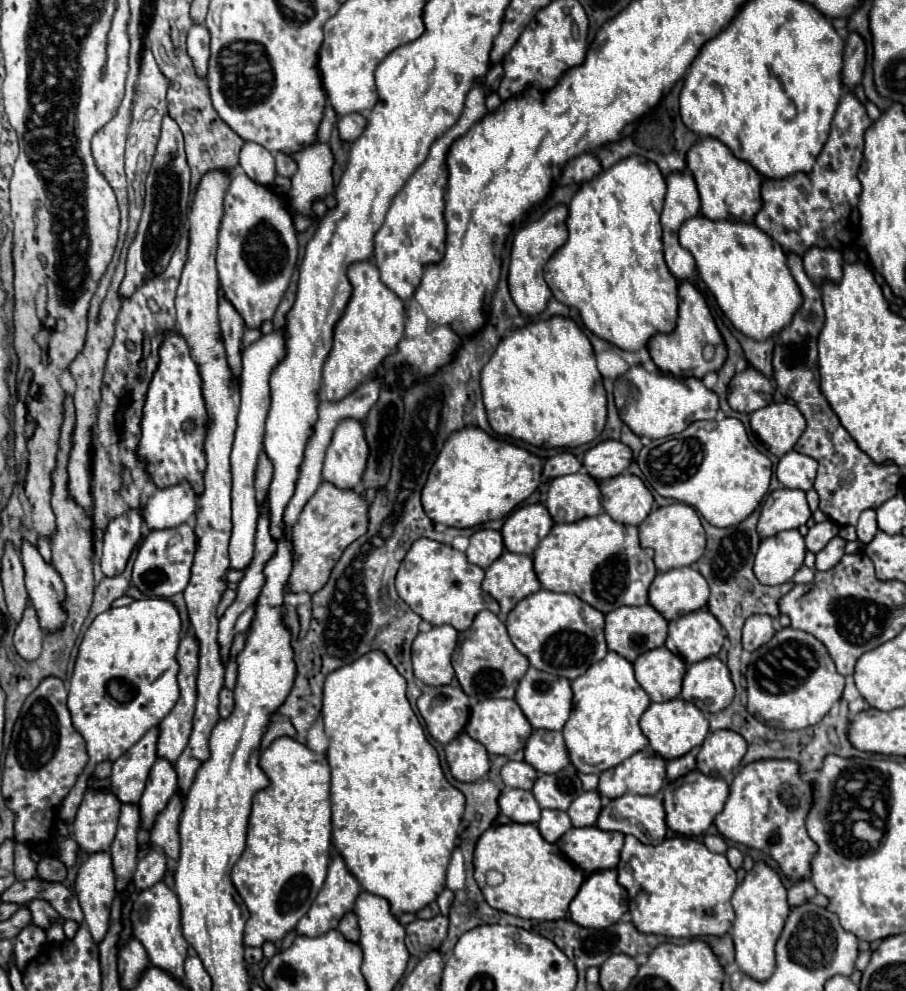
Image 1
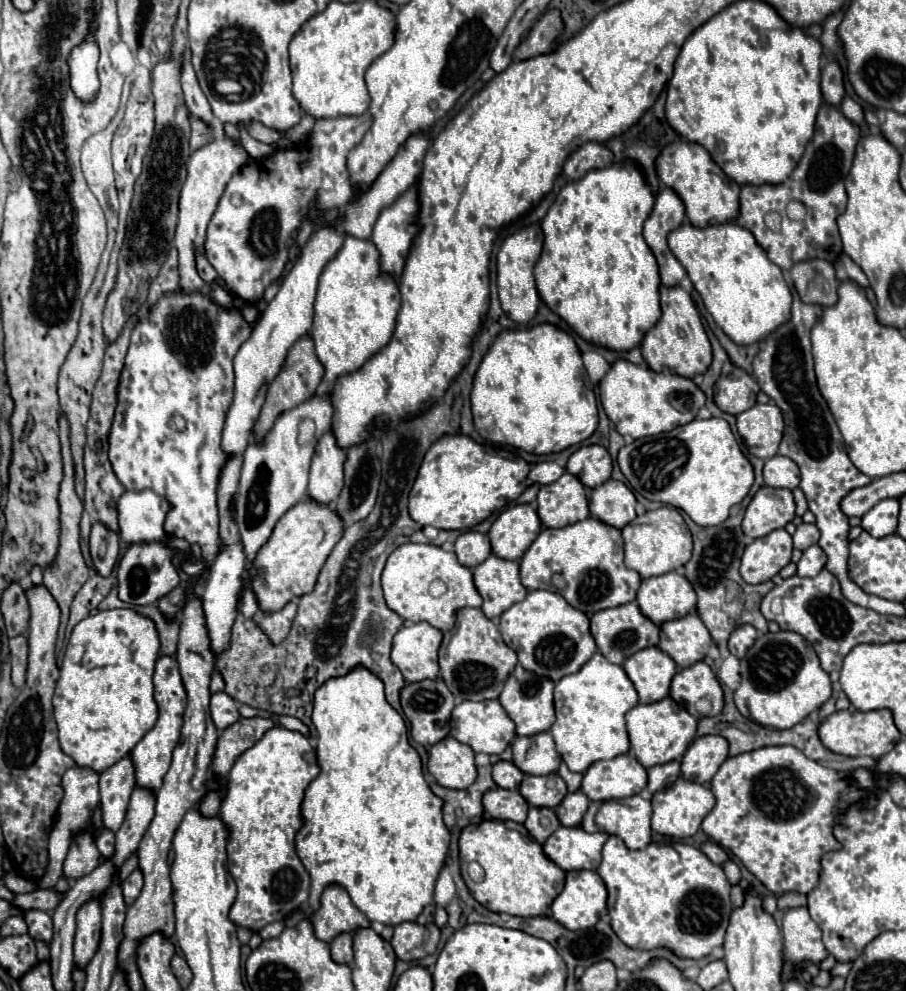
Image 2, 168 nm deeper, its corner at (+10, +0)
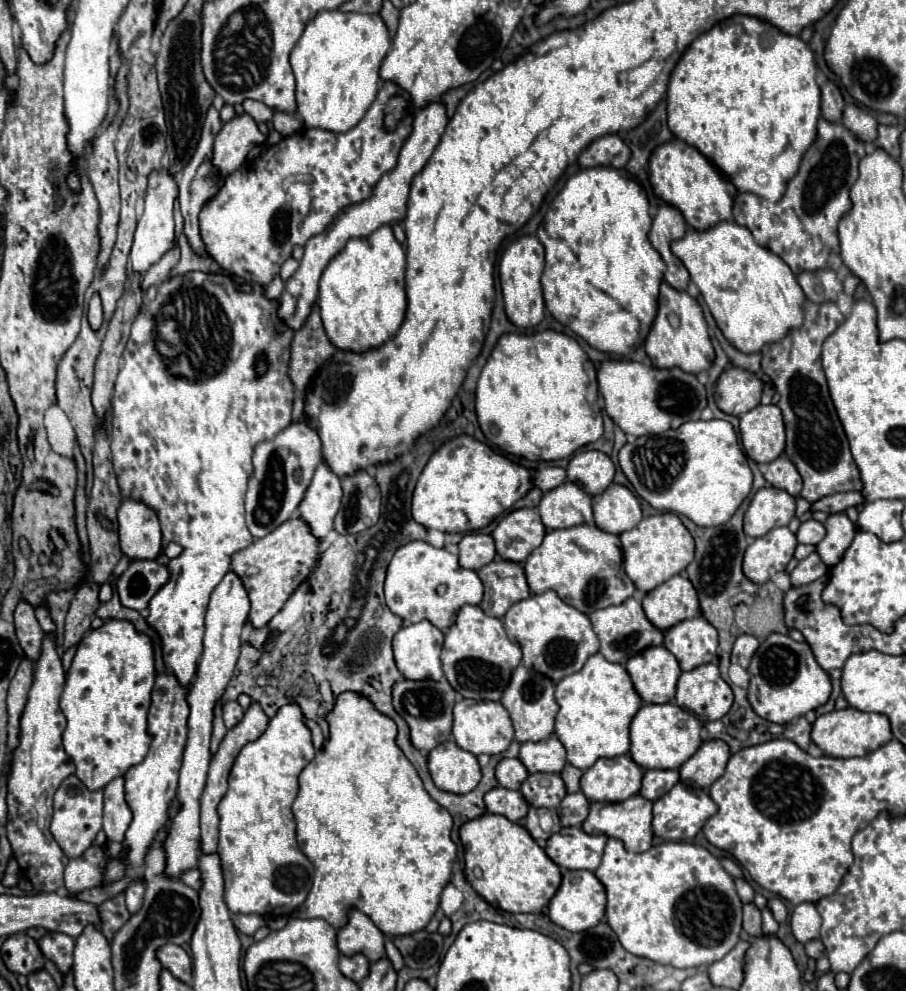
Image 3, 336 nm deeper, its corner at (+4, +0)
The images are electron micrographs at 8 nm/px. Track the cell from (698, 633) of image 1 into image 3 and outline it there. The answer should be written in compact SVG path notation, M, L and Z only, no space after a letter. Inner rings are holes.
M686 619L664 633L664 647L678 659L682 671L712 663L718 649L718 631L704 619Z

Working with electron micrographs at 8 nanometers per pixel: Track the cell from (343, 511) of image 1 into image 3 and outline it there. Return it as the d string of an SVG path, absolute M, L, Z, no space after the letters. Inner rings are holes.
M290 519L282 523L278 529L268 533L262 539L256 539L246 549L234 553L232 557L232 571L240 577L244 583L248 597L250 597L250 613L248 621L254 625L254 629L266 627L268 621L282 609L282 605L288 601L292 591L308 579L312 573L312 567L316 565L320 543L312 537L308 525L302 519Z

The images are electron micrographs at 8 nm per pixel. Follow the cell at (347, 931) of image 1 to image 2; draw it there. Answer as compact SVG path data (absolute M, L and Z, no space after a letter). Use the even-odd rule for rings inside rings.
M340 933L330 941L330 949L332 949L332 959L336 963L346 963L352 965L352 935L350 933Z

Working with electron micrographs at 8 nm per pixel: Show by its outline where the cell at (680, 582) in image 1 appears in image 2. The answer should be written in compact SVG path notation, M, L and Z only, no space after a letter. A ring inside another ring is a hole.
M670 571L658 577L642 579L636 601L640 611L650 621L662 625L664 621L680 619L690 613L696 607L696 593L684 575Z

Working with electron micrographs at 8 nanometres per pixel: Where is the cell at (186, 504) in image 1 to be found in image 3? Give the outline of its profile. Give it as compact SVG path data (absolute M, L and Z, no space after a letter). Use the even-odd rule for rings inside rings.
M124 499L118 509L120 549L128 559L156 559L162 549L158 515L142 501Z

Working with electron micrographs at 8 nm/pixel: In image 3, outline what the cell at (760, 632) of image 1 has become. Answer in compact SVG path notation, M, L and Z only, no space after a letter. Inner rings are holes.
M740 635L732 647L732 663L738 663L742 669L746 669L756 649L758 639L754 635Z

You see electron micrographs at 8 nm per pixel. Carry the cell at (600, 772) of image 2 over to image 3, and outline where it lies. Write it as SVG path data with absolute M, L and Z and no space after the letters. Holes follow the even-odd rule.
M630 755L614 759L598 759L582 773L580 789L588 801L616 803L640 791L644 771L632 761Z

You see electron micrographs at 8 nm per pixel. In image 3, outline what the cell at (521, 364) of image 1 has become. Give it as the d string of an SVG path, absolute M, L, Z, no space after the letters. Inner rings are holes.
M538 331L532 335L506 333L490 353L476 387L476 415L484 437L504 453L530 461L558 461L570 457L580 447L598 441L603 435L603 411L598 405L596 369L576 339L556 333Z

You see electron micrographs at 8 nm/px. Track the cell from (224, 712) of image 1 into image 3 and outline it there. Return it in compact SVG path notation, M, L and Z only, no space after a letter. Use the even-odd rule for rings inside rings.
M228 701L228 703L224 703L222 713L224 713L224 723L226 723L228 729L234 727L234 725L244 717L244 709L242 709L236 701Z

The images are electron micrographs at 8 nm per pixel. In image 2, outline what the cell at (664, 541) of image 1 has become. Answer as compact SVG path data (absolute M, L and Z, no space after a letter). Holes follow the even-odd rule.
M660 507L654 511L646 511L644 515L636 517L622 529L624 537L624 563L628 569L640 573L642 579L664 575L668 571L676 571L692 557L692 535L690 529L674 507Z

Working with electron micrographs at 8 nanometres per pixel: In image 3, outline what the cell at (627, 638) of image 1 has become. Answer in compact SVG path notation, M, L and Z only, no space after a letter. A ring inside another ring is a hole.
M630 597L626 599L622 605L610 605L606 609L598 609L590 615L594 633L600 639L600 653L612 661L612 663L626 663L628 657L640 653L646 647L652 645L662 645L662 637L664 633L660 629L656 629L644 615L642 605L638 603L638 599Z

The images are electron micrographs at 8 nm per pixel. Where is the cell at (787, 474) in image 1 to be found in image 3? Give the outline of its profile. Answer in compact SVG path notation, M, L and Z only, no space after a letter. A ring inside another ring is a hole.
M782 455L778 459L774 459L768 465L768 471L764 473L764 479L776 487L776 489L784 489L786 493L790 493L792 497L798 497L798 493L802 491L802 477L796 471L796 467L792 465L792 461Z

